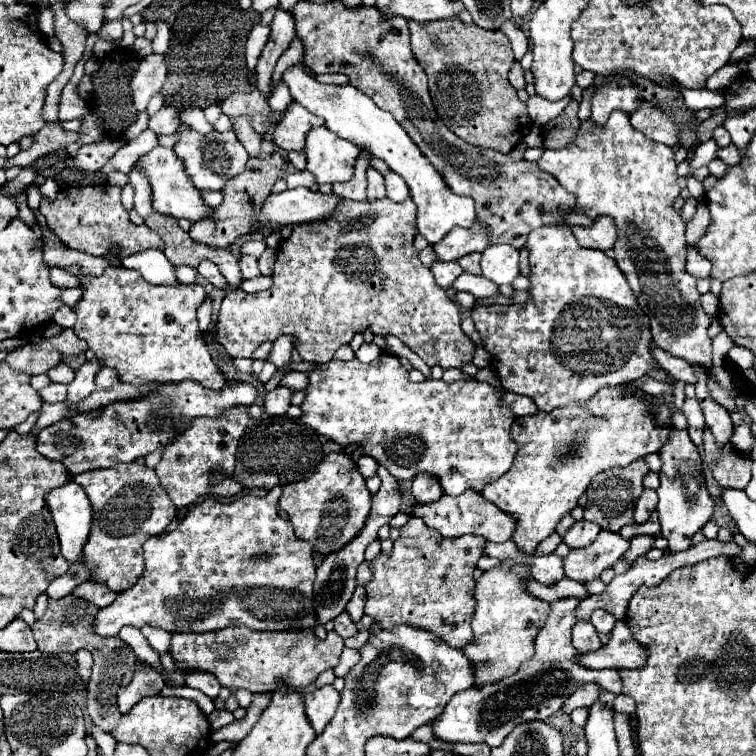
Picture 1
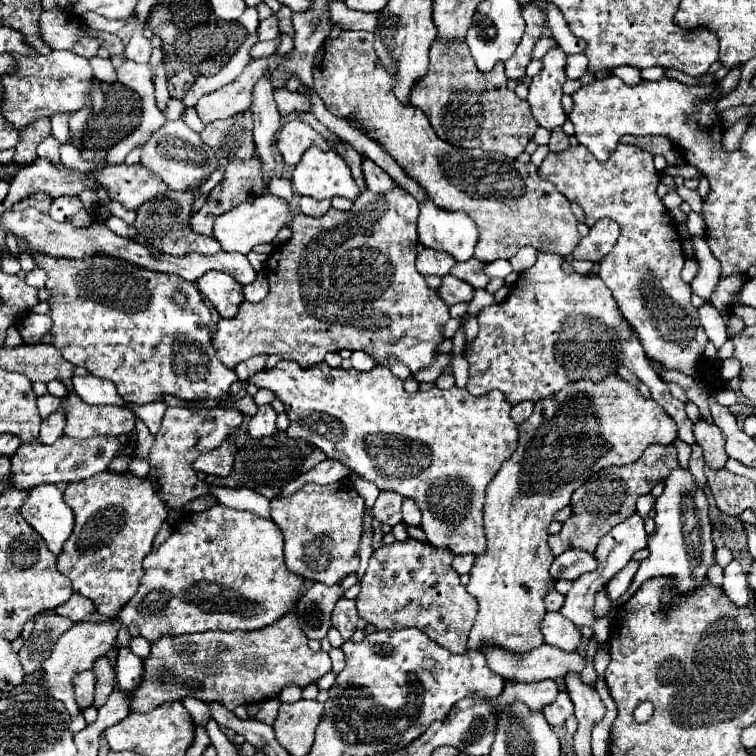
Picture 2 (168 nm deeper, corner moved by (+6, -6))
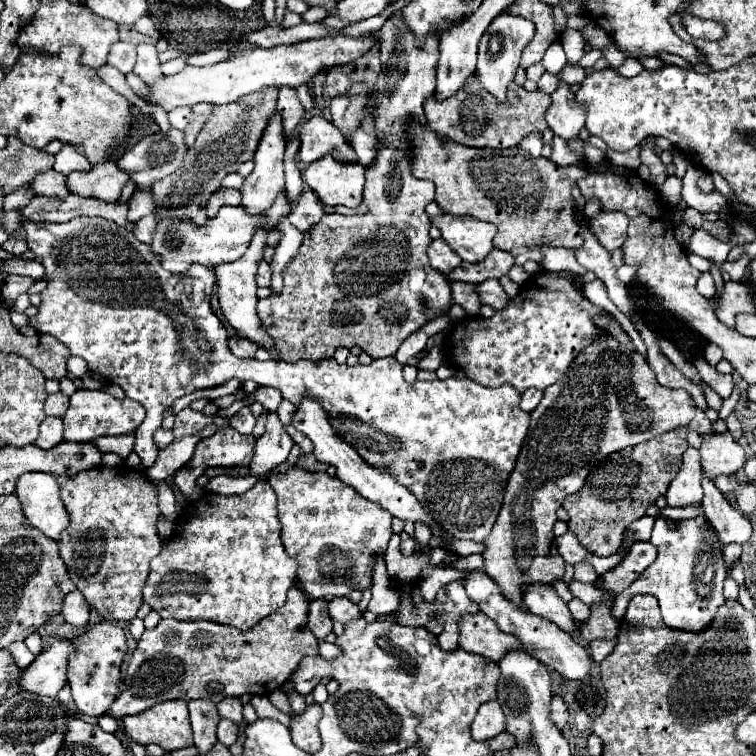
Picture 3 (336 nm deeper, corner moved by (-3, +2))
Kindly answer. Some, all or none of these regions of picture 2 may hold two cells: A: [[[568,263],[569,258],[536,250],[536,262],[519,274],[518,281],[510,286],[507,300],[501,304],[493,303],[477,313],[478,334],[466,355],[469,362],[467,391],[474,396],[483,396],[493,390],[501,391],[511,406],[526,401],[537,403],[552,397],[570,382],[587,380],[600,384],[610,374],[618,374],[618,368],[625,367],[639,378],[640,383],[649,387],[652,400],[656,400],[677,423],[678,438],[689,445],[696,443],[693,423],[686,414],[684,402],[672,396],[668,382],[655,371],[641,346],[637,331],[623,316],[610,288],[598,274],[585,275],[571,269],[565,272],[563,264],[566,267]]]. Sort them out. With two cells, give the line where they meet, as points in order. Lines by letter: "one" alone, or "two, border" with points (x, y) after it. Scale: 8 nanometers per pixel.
A: one

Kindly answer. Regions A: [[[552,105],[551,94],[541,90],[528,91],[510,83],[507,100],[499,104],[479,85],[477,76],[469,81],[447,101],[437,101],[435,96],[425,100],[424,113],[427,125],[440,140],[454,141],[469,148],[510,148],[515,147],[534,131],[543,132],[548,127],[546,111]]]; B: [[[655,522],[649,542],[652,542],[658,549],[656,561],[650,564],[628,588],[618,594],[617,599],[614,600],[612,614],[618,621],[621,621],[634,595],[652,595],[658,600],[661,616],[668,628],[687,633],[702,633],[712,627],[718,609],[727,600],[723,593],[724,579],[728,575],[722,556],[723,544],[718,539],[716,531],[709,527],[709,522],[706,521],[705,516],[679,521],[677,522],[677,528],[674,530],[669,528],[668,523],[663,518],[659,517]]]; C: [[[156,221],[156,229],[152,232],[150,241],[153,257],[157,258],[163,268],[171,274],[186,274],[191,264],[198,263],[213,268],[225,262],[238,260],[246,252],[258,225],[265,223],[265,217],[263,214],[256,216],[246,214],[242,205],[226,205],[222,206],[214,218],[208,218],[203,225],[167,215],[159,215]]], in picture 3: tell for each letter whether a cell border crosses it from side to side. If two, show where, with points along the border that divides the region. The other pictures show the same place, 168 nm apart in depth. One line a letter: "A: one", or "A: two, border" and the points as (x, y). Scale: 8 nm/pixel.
A: one
B: one
C: one

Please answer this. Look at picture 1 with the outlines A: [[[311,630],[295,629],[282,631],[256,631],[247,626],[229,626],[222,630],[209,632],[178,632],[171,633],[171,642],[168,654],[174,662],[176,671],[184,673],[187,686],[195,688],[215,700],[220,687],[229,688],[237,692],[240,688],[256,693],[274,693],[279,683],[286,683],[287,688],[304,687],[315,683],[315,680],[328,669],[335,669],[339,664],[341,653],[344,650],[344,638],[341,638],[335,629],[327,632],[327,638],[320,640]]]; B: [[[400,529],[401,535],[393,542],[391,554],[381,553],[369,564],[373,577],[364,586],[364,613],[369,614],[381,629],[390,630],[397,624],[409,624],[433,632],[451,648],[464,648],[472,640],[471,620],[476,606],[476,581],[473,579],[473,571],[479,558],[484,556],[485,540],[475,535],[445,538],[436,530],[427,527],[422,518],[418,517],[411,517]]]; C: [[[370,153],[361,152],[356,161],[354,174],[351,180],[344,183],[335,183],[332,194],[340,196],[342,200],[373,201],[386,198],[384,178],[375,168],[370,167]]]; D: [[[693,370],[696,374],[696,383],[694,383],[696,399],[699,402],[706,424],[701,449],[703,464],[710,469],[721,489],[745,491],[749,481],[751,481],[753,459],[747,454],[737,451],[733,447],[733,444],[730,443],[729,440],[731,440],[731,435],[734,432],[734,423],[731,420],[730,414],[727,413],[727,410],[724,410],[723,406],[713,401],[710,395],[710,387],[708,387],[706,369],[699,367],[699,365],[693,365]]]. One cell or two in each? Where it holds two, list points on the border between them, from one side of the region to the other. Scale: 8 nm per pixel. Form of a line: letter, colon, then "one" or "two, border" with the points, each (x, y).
A: two, border (184, 673), (187, 670), (208, 671), (220, 686)
B: one
C: two, border (370, 167), (365, 171), (365, 197), (367, 199)
D: two, border (706, 426), (719, 446), (729, 443)

